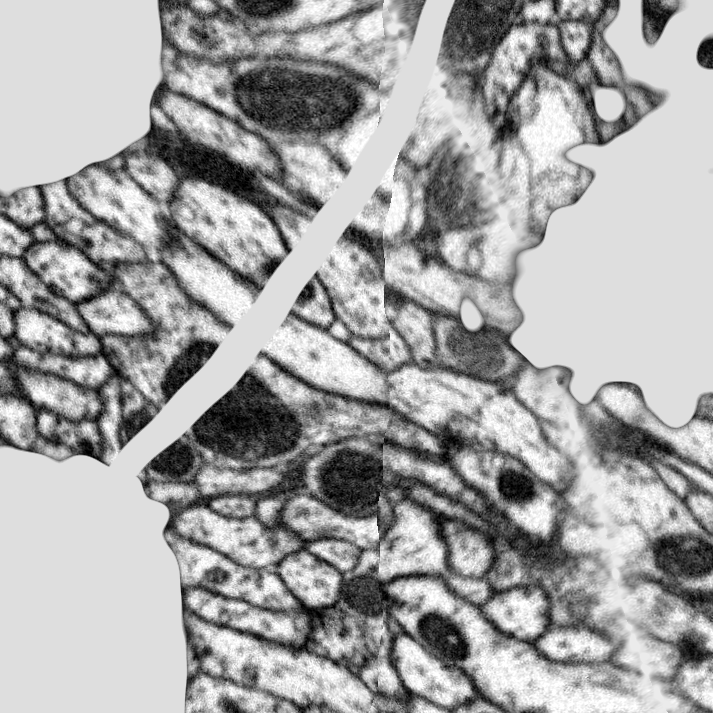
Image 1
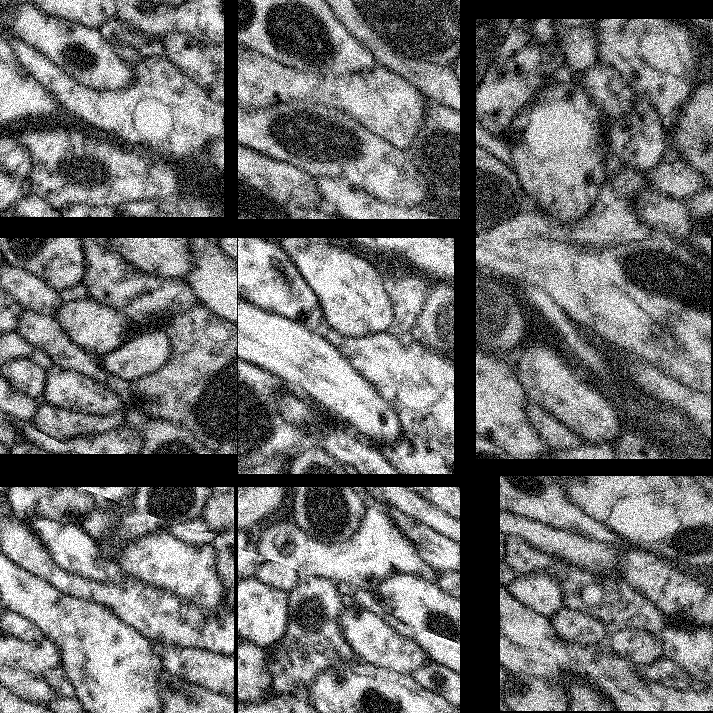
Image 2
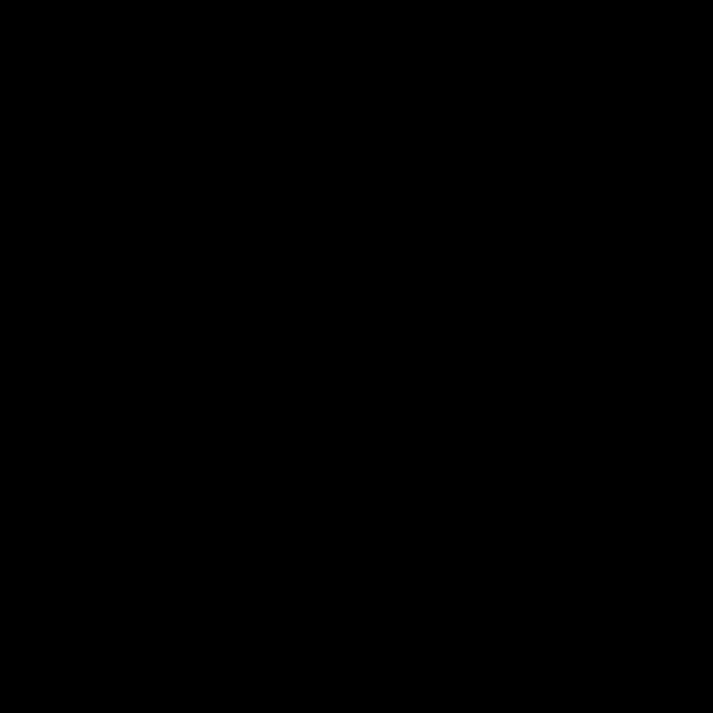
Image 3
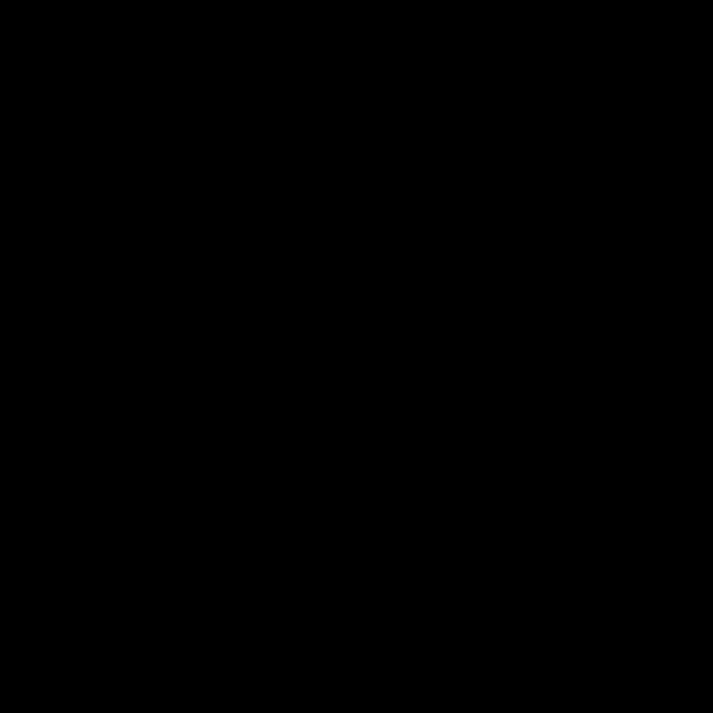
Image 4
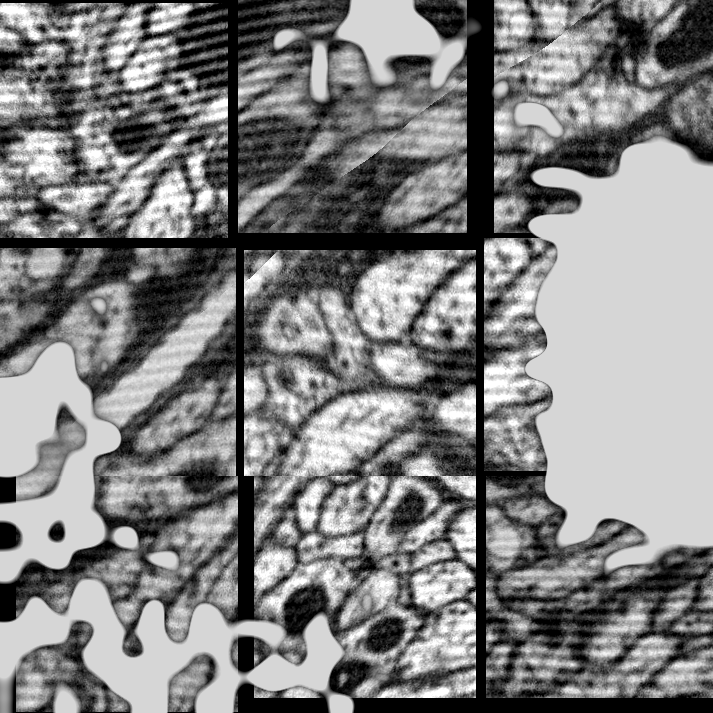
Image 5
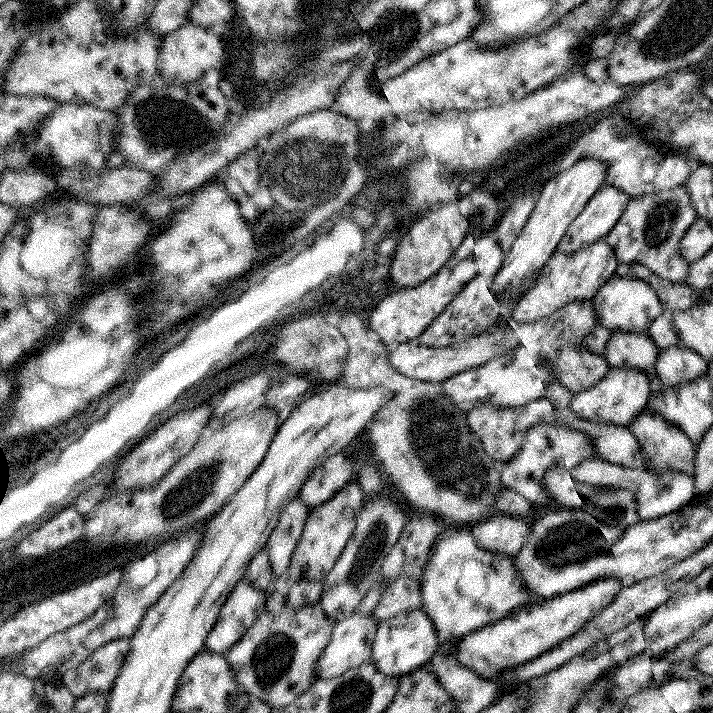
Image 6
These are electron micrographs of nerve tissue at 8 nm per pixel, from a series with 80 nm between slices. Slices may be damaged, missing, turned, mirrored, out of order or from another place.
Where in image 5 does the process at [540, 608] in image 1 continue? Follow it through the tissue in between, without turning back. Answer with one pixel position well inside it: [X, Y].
[273, 565]

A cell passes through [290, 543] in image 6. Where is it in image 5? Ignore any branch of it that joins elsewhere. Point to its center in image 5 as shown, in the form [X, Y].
[309, 507]

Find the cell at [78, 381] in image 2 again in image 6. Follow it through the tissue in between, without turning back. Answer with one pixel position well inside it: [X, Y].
[622, 394]

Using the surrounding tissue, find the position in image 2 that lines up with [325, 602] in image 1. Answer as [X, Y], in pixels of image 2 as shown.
[274, 634]

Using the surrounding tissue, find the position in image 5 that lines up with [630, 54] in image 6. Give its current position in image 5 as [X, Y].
[652, 59]

